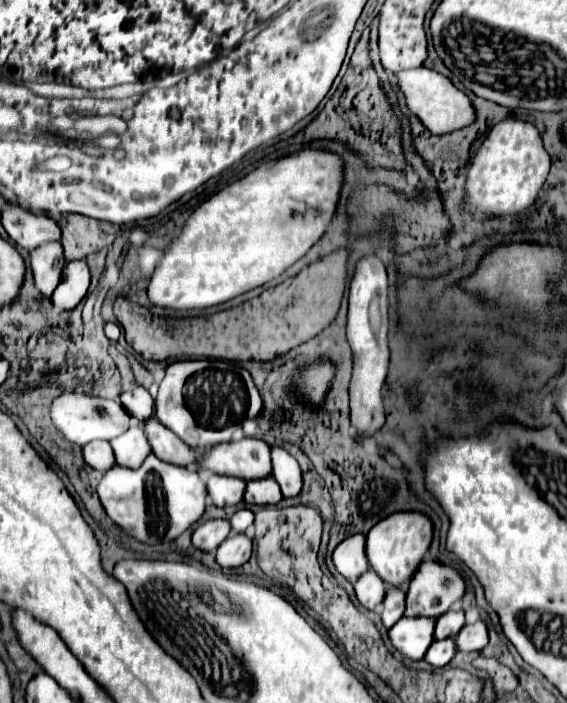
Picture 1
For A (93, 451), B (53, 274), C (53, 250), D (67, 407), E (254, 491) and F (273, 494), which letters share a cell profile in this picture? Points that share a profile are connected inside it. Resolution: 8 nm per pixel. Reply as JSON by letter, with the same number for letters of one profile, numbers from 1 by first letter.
{"A":1,"B":2,"C":2,"D":3,"E":4,"F":4}

